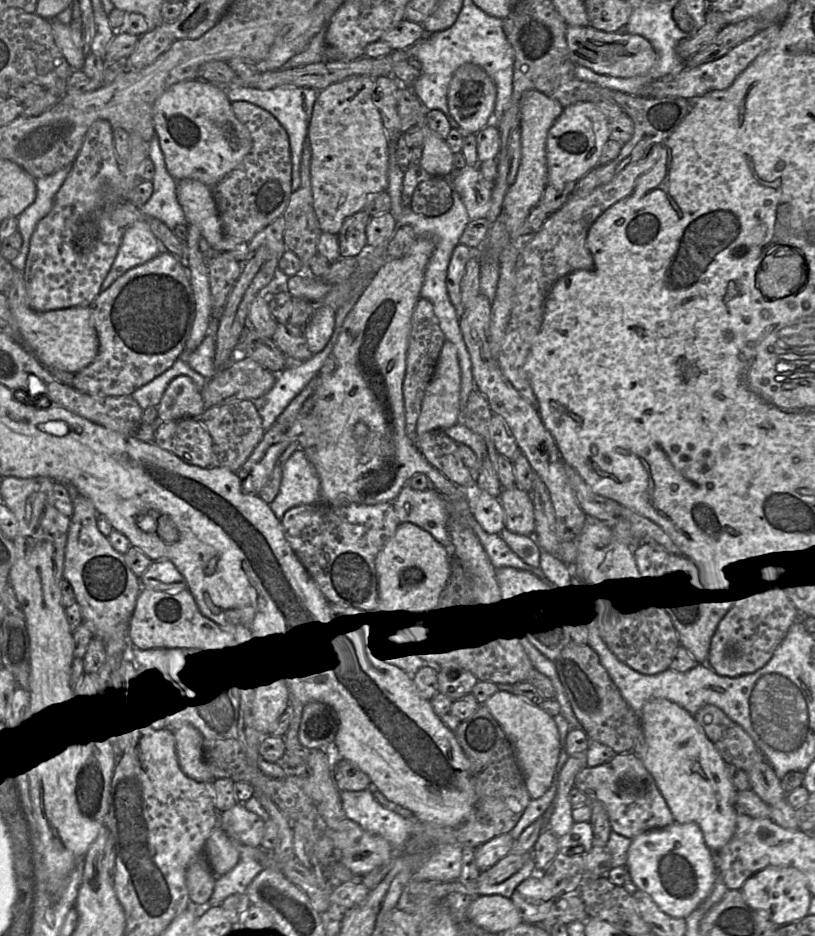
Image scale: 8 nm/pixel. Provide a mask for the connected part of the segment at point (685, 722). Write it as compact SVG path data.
M665 698L650 699L644 704L639 718L647 744L642 762L654 778L675 822L696 823L703 833L706 845L712 852L717 853L732 838L738 816L736 796L739 791L728 776L726 762L694 716L680 705Z

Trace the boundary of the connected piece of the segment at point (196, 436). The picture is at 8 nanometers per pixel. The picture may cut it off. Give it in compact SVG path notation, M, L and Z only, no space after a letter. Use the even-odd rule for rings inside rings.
M198 418L159 422L153 442L187 464L213 467L212 438Z

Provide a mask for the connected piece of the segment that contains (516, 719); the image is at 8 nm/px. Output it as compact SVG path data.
M497 690L483 704L510 741L531 799L541 797L552 782L560 751L553 717L523 696L505 690Z

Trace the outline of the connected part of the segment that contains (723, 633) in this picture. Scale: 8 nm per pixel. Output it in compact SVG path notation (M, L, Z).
M780 591L746 592L734 598L711 639L707 665L721 676L756 672L771 659L798 616L798 611Z

